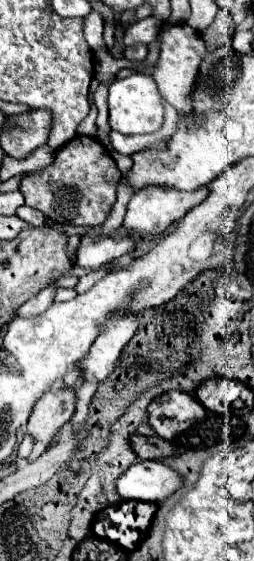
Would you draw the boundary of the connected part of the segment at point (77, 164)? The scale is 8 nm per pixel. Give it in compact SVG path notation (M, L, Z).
M74 137L70 143L60 147L52 165L36 175L28 175L20 183L20 191L28 207L42 211L56 223L70 225L102 225L116 201L116 185L120 171L106 149L90 137Z

